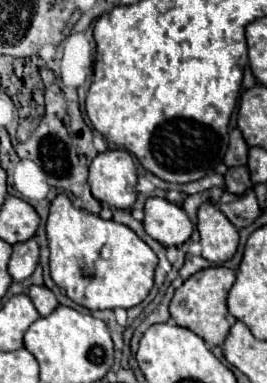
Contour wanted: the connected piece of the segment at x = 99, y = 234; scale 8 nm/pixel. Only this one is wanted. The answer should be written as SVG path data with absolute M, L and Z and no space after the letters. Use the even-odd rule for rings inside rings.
M59 194L51 202L47 240L53 282L63 288L73 302L89 310L133 308L141 304L153 288L157 268L155 252L129 226L77 210L65 194Z

